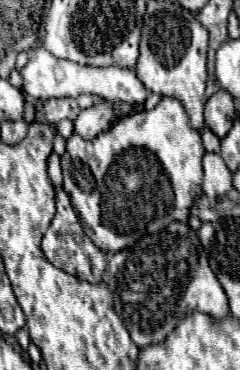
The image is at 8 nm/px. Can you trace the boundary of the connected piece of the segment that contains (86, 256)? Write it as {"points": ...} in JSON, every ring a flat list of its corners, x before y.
{"points":[[56,153,50,155,48,173,50,173,50,179,52,179,54,185,56,185,56,217,54,217,54,221,50,223,50,229,46,231,46,237,44,237,44,241,42,241,44,255,46,255,46,259,48,259,54,267,58,267,58,269,62,269,62,271,66,271,66,273,70,273,70,275,74,275,74,277,78,277,78,279,82,279,82,281,88,281,88,283,100,283,102,277,104,277,106,265,108,265,106,253,102,253,102,251,86,237,86,233,84,233,84,229,82,229,82,225,80,225,80,221,78,221,78,215,74,213,74,209,72,209,72,205,70,205,70,197,68,197,66,191,62,189,60,157,58,157]]}

